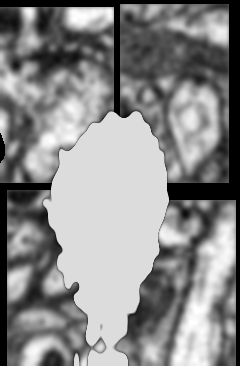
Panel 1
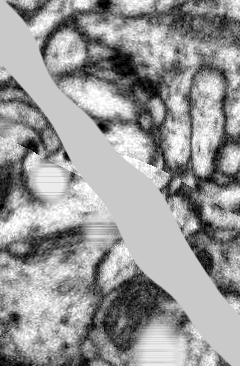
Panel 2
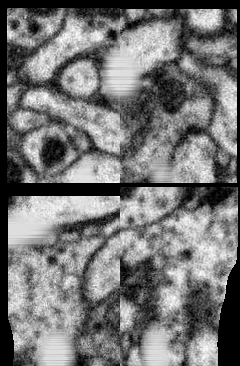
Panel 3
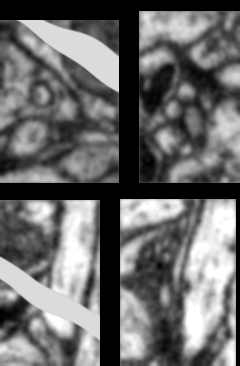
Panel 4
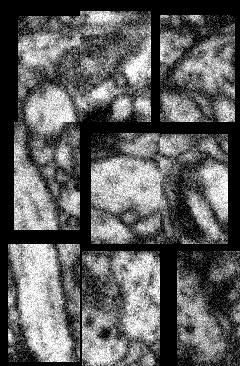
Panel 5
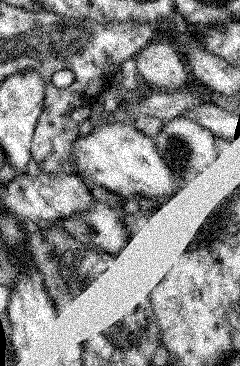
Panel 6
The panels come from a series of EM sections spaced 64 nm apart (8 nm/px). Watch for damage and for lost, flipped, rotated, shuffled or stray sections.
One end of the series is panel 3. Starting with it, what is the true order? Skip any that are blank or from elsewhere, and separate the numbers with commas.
3, 2, 6, 1, 5, 4

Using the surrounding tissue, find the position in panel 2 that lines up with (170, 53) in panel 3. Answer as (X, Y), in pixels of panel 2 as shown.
(198, 221)

